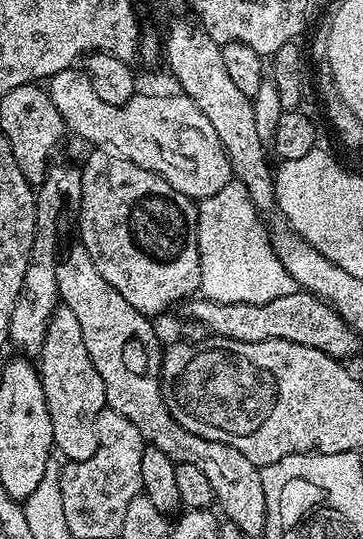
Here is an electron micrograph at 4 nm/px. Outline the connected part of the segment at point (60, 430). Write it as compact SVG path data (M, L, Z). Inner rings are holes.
M59 306L52 312L45 330L45 342L37 353L37 367L43 380L58 455L60 452L67 462L93 458L99 445L97 418L107 408L105 382L101 382L93 358L89 358L89 350L85 350L85 337L81 335L81 325L77 323L73 310Z

